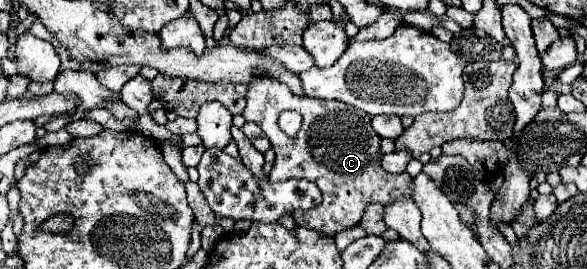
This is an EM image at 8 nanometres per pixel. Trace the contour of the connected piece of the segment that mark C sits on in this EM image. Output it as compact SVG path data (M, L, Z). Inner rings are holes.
M254 79L246 91L248 105L244 109L244 119L256 123L264 135L270 139L270 145L276 153L274 167L268 175L270 181L286 181L292 177L308 179L318 185L324 195L324 201L308 211L294 211L292 217L296 225L314 229L320 235L334 237L340 231L346 231L362 219L364 207L368 203L392 203L398 195L410 197L412 177L408 173L392 175L386 173L380 165L380 137L374 133L370 125L370 115L350 107L342 101L320 101L312 97L296 97L282 83L274 83L272 79ZM286 109L298 111L302 115L302 129L294 139L290 139L278 127L278 115Z

